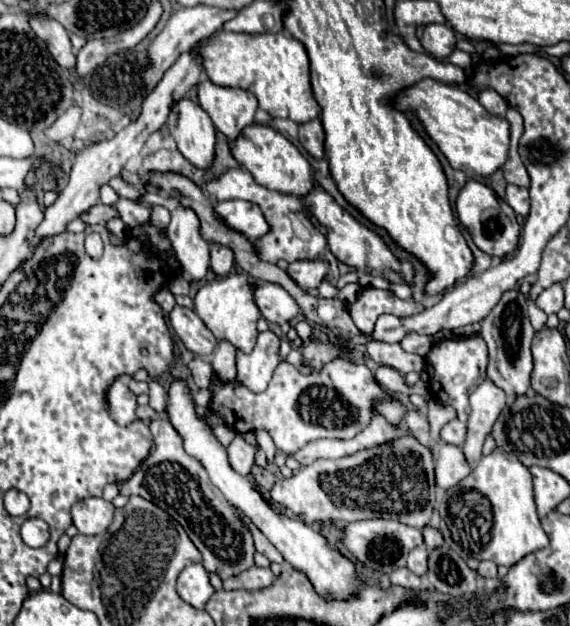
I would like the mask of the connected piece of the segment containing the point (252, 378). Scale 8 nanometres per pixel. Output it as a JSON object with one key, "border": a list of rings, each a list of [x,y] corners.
{"border":[[[264,331],[258,335],[256,347],[250,355],[236,353],[238,363],[238,381],[248,387],[252,393],[266,391],[276,365],[280,363],[278,355],[280,339],[272,331]]]}

